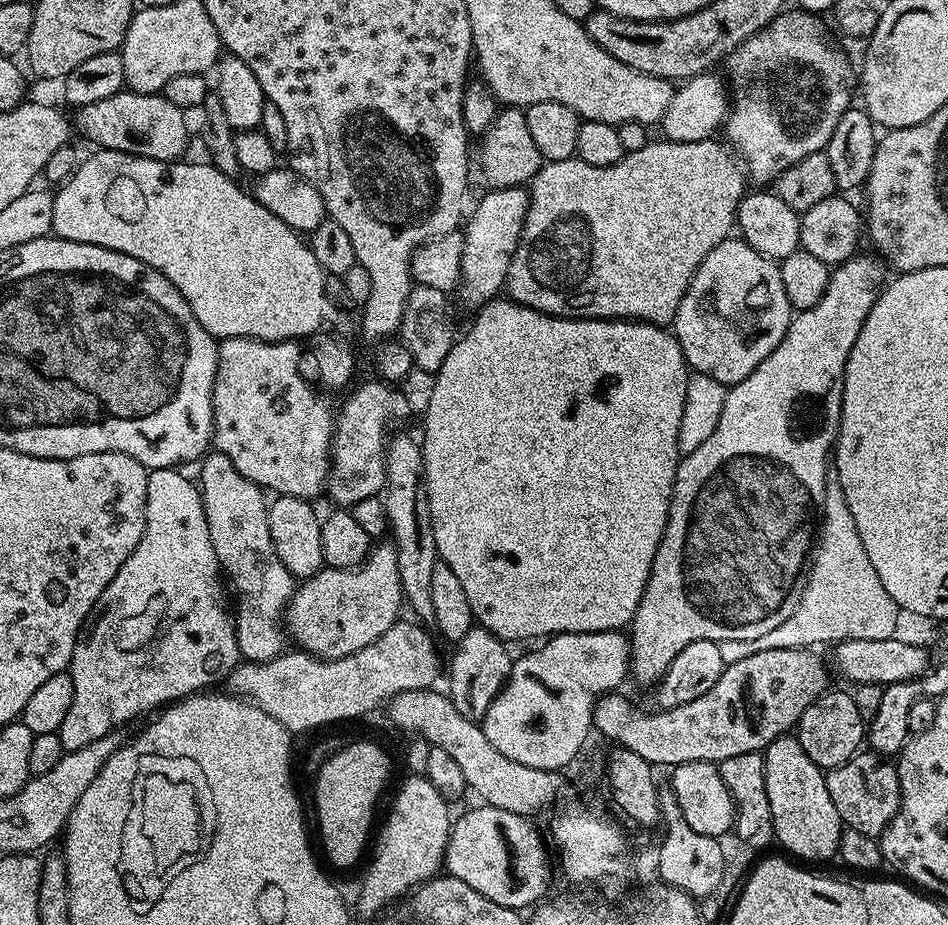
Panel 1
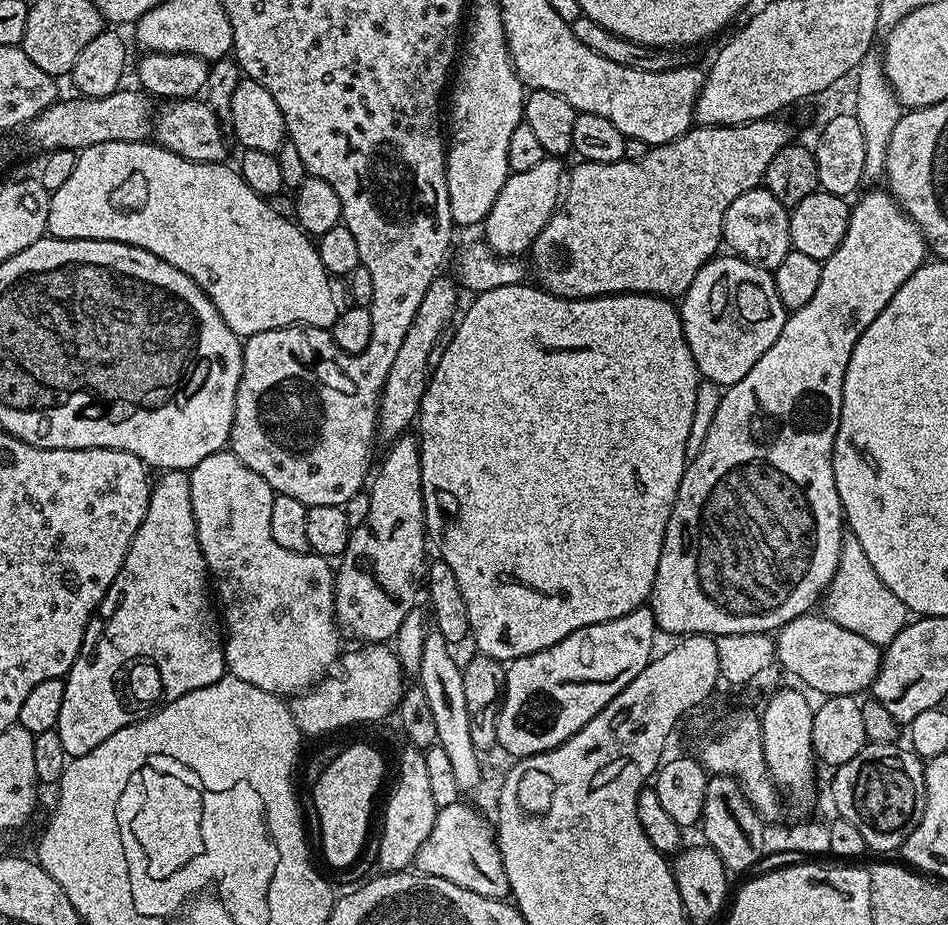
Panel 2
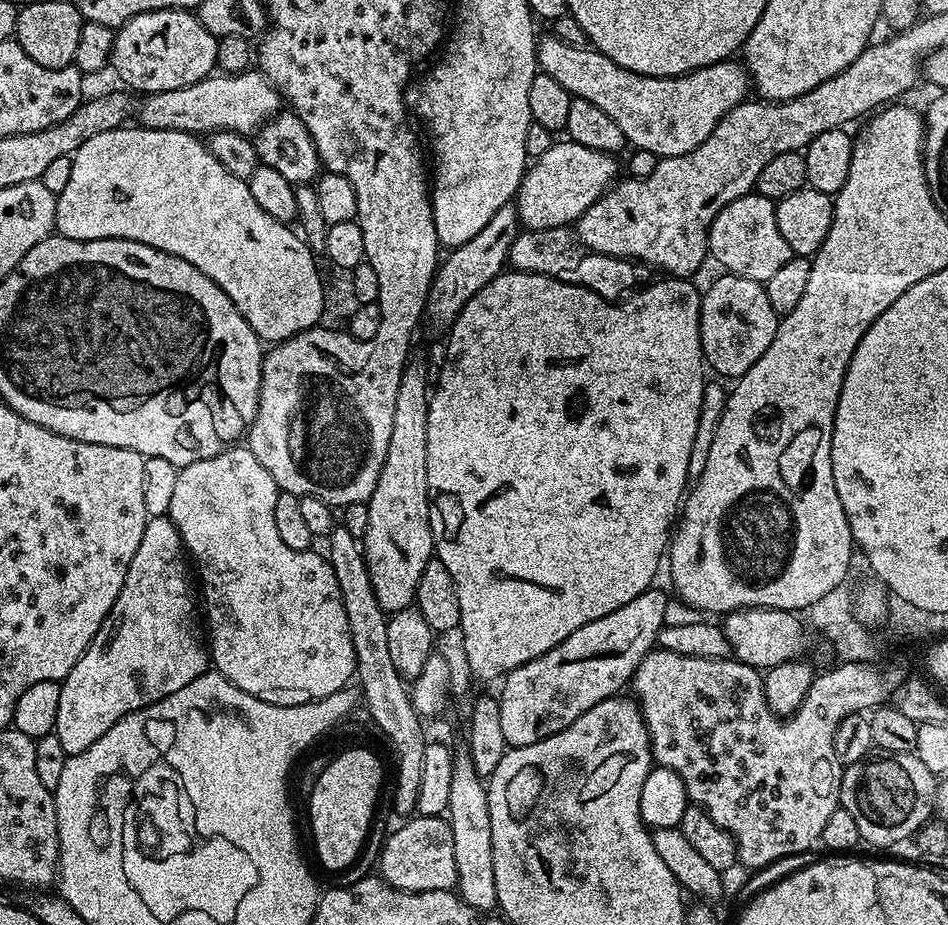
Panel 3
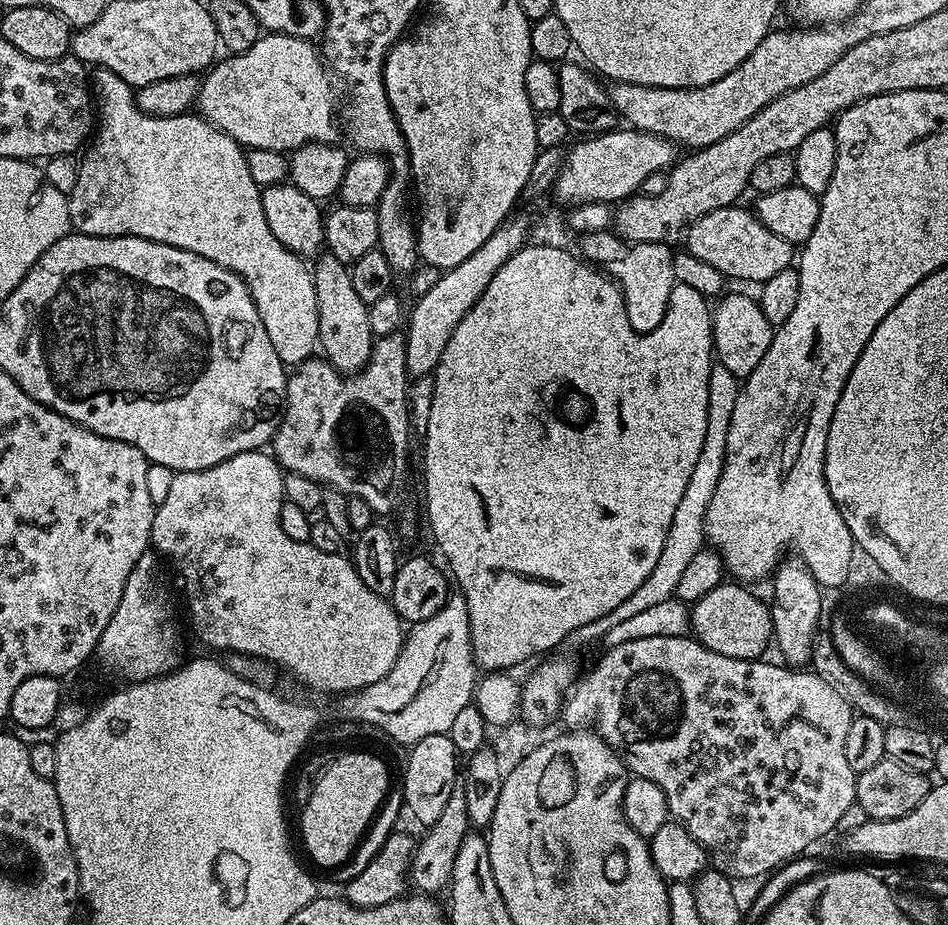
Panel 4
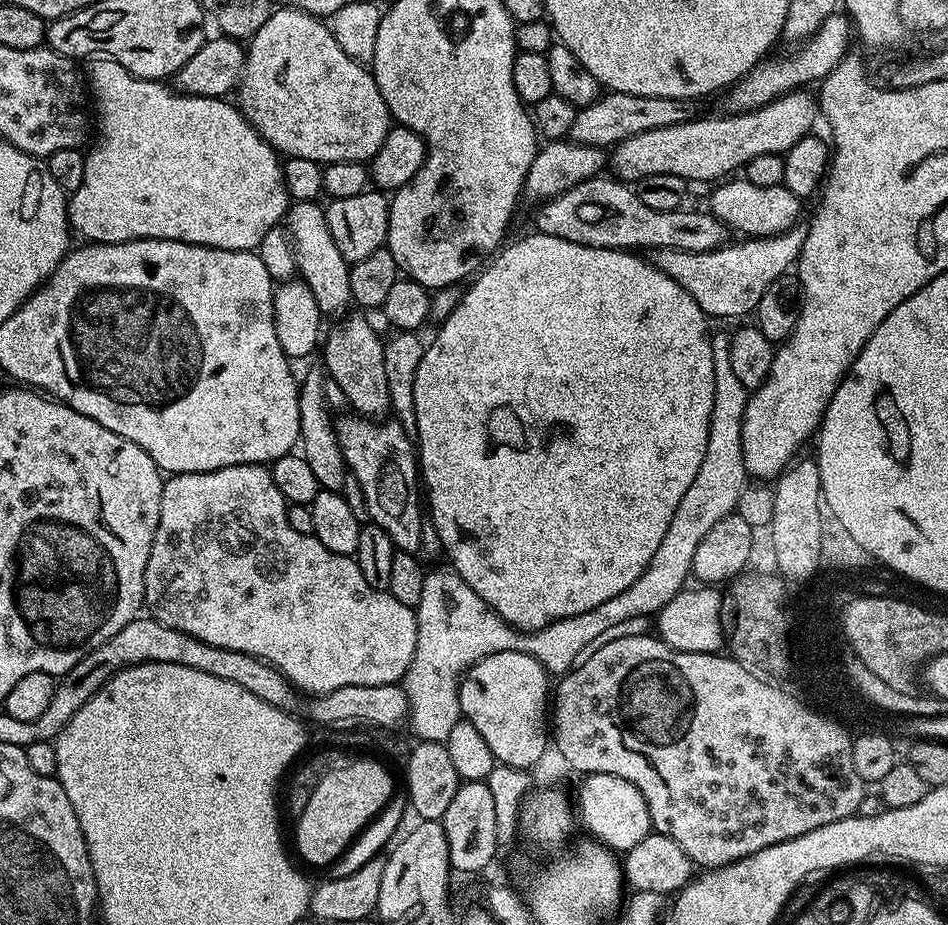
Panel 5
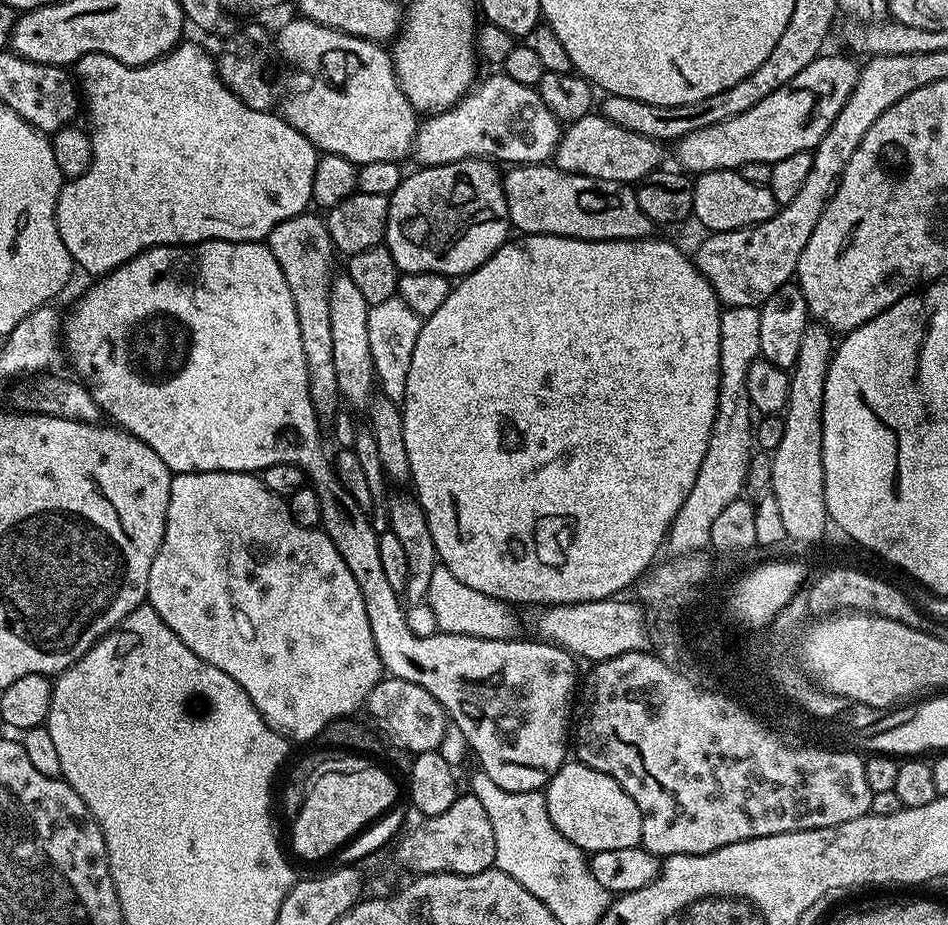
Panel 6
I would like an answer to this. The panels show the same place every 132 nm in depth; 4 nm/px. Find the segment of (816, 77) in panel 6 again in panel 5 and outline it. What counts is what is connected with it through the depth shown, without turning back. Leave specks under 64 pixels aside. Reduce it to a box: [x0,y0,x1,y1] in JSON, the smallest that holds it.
[610,90,818,182]

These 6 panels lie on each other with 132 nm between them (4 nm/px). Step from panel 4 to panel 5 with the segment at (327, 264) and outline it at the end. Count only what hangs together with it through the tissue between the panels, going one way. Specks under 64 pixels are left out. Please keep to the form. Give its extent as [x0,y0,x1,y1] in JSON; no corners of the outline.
[322,314,392,418]

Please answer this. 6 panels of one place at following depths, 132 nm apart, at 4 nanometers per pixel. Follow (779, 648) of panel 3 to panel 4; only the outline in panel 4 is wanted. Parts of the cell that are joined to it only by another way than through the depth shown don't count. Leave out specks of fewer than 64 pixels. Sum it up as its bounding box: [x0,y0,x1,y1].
[690,582,774,660]

